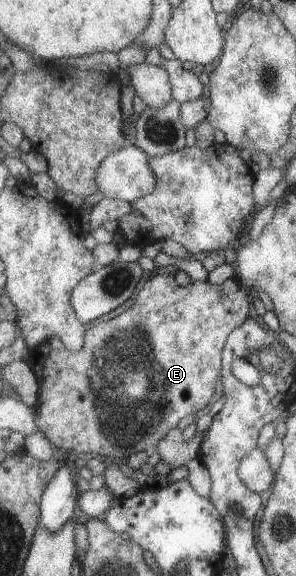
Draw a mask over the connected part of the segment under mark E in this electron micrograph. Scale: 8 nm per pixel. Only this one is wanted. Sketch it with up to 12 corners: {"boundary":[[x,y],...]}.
{"boundary":[[157,274],[32,348],[58,451],[127,461],[209,406],[253,293]]}

